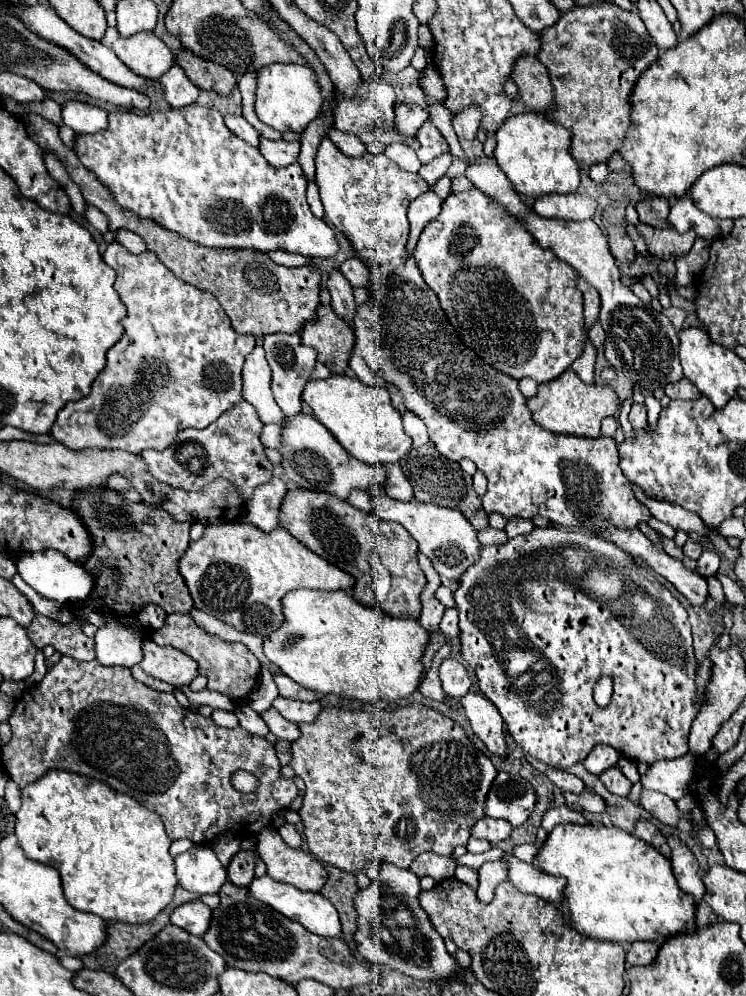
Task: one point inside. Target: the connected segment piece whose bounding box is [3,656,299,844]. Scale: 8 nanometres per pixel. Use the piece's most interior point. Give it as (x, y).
(76, 719)

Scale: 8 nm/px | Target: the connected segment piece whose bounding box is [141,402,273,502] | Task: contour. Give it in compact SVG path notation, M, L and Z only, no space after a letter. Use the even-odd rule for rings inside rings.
M241 402L237 408L231 408L215 420L215 424L209 424L203 430L187 428L175 436L175 442L163 450L143 450L143 462L147 464L147 470L161 482L185 488L185 490L199 490L205 488L211 480L225 478L237 488L245 502L251 500L253 490L259 484L265 484L273 476L273 464L265 456L265 446L261 444L259 436L263 430L263 422L259 420L259 414L251 404Z

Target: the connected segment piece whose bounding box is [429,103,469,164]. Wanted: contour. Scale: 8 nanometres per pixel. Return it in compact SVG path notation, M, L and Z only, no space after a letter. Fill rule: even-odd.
M442 103L429 104L429 116L434 125L440 130L443 137L447 141L451 153L457 158L463 158L465 164L469 164L469 160L463 156L463 150L459 144L458 136L451 122L451 115Z

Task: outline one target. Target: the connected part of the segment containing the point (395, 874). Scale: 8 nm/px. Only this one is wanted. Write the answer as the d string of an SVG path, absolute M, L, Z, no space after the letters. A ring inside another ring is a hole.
M383 866L383 880L369 890L359 890L355 908L359 912L359 930L355 934L357 950L373 964L399 970L419 980L451 978L457 970L455 958L445 950L443 938L431 928L427 914L417 902L419 878L411 870Z

